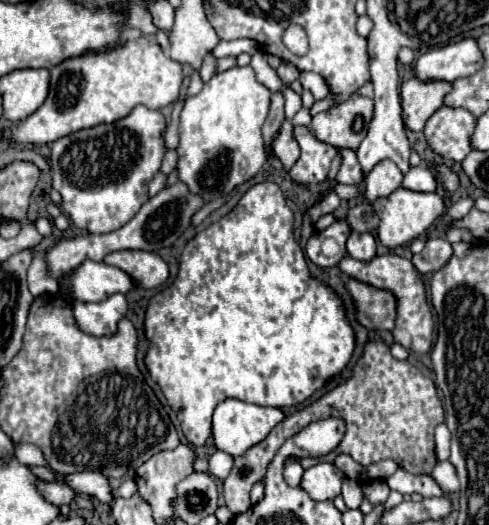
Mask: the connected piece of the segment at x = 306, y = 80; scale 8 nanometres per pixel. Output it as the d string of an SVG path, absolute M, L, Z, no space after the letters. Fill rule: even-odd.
M302 72L300 74L300 82L304 86L304 90L310 90L314 94L314 100L322 100L328 96L328 84L324 82L324 78L316 72Z

